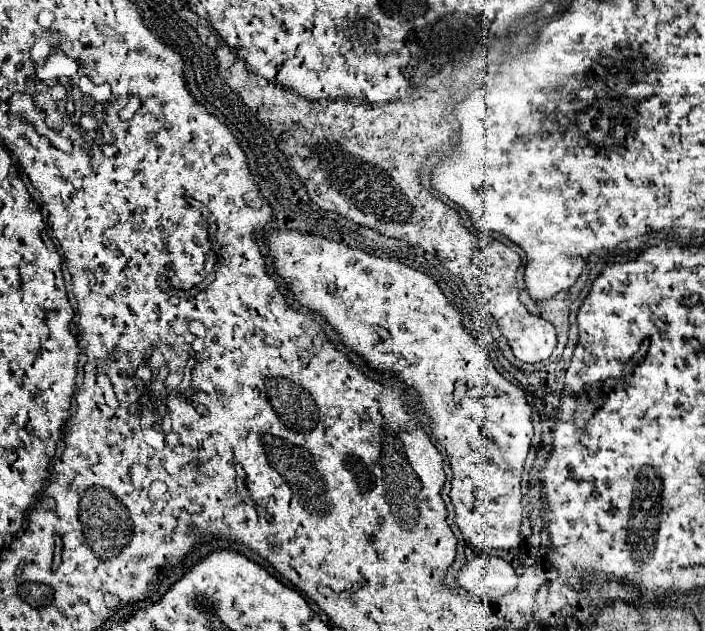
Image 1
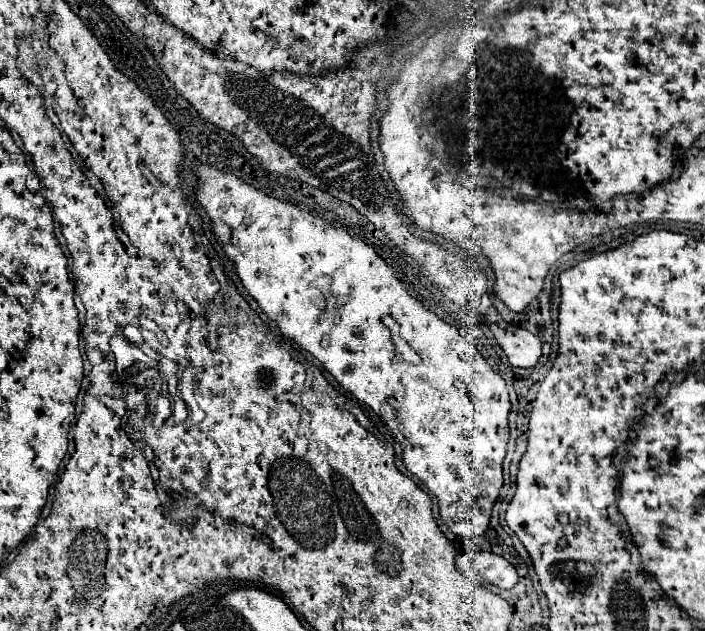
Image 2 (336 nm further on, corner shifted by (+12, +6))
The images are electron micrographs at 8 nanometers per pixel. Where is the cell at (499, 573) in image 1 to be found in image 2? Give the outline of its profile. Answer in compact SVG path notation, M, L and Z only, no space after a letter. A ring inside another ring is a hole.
M478 551L474 557L474 569L478 577L494 587L500 589L512 589L518 581L518 573L510 561L506 561L500 555L488 553L488 551Z

